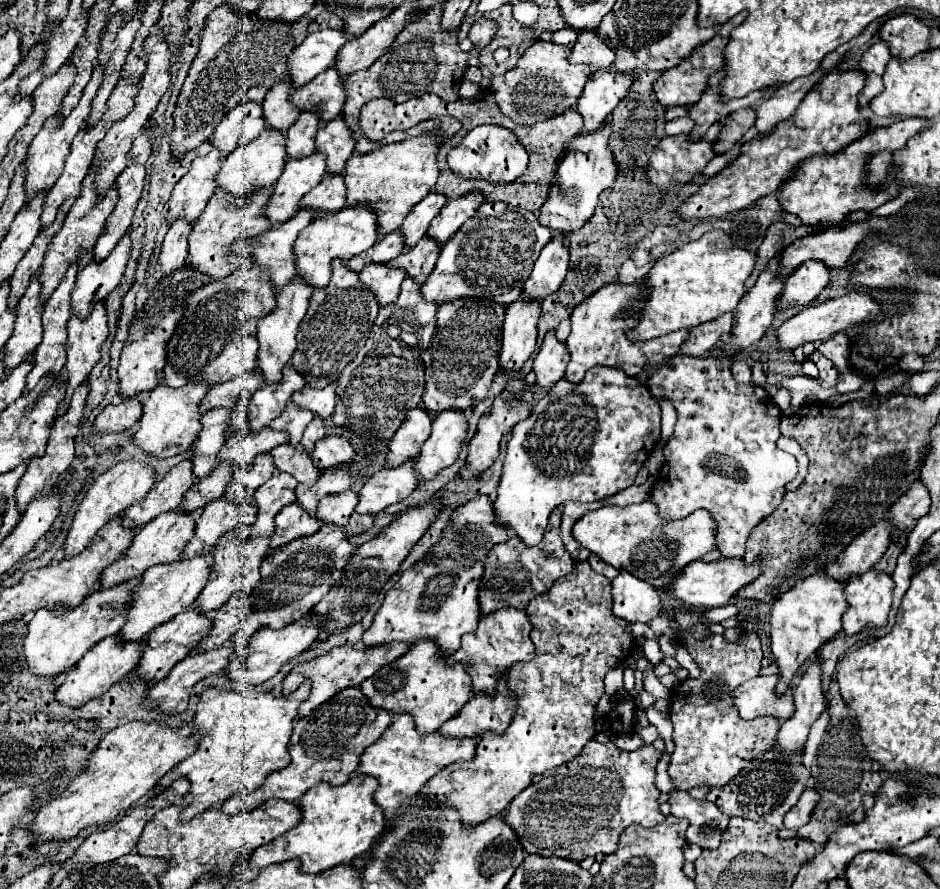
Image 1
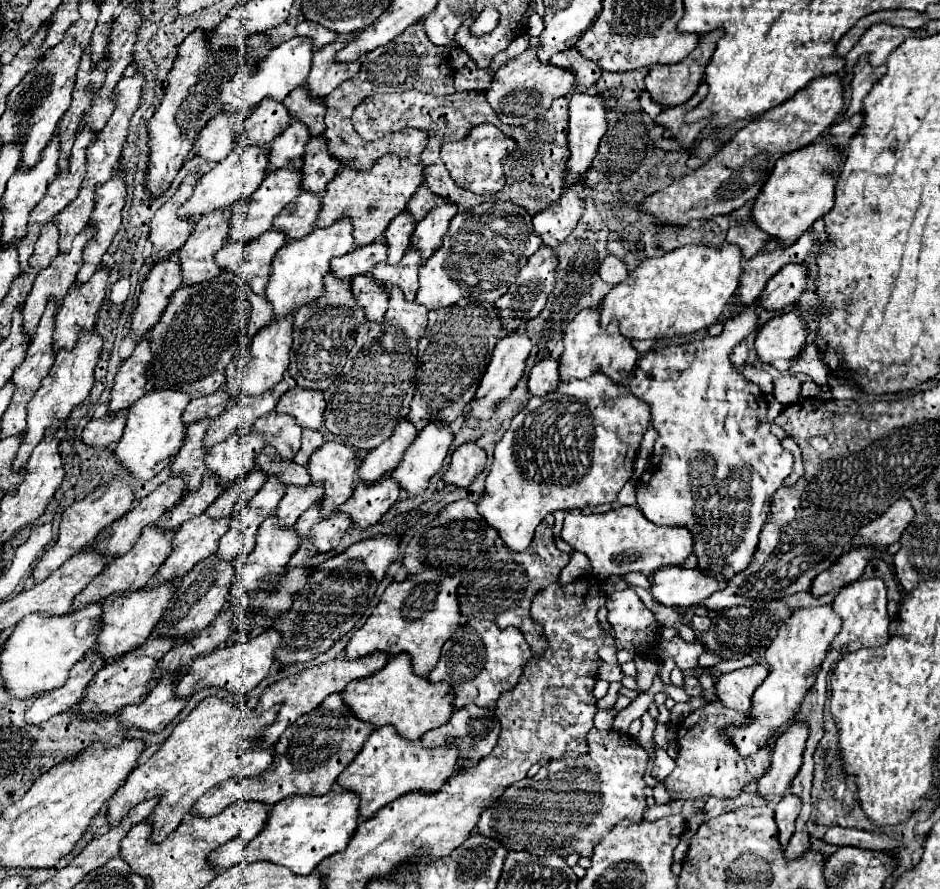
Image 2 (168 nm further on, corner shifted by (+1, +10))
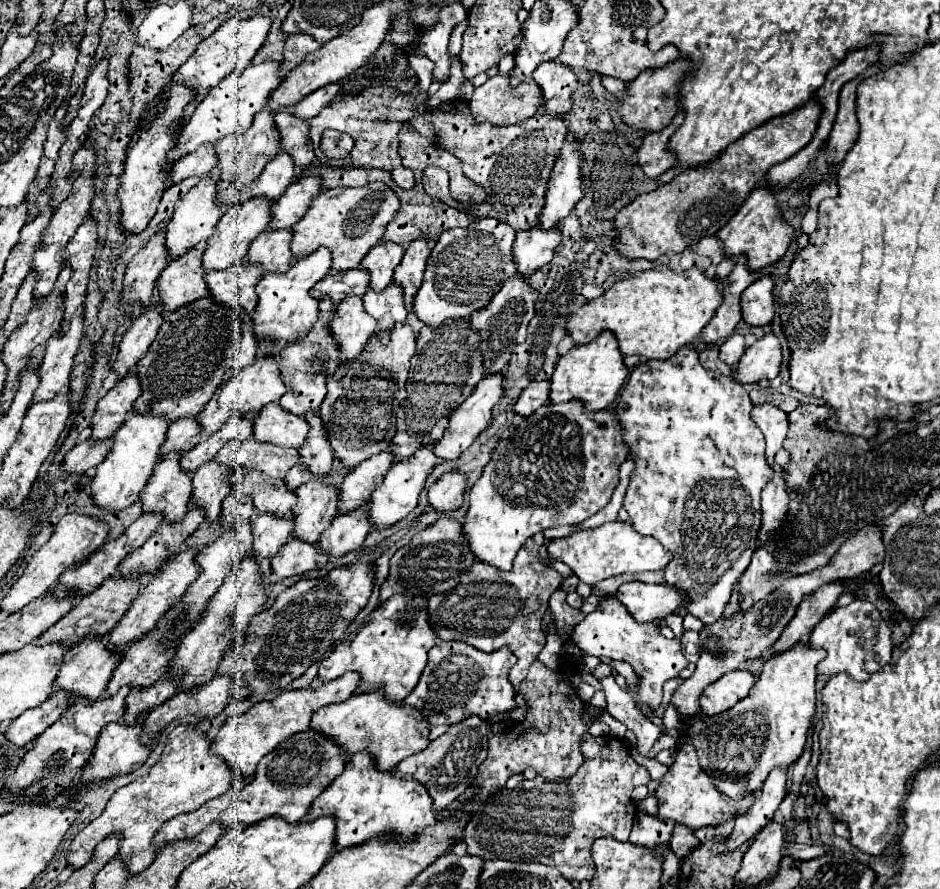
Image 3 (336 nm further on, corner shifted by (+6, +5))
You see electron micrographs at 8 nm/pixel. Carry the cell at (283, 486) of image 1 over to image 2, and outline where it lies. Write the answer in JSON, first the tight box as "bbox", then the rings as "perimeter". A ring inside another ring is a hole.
{"bbox":[217,477,285,559],"perimeter":[[[267,477],[265,485],[257,491],[257,495],[241,509],[239,515],[233,517],[229,531],[219,541],[217,557],[237,559],[241,555],[249,555],[255,547],[255,533],[259,525],[265,521],[269,513],[273,513],[285,493],[285,483],[279,477]]]}

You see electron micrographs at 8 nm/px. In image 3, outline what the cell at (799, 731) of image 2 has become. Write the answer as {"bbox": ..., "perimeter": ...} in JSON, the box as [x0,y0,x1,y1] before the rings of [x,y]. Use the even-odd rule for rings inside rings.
{"bbox":[726,770,786,852],"perimeter":[[[772,770],[764,782],[762,794],[758,796],[750,812],[736,820],[734,830],[726,840],[726,846],[730,852],[734,852],[736,848],[752,840],[772,820],[774,812],[778,810],[780,802],[786,796],[784,790],[786,790],[786,770]]]}

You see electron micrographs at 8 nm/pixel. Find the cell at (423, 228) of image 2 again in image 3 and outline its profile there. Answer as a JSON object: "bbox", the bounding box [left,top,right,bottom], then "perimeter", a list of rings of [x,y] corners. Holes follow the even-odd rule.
{"bbox":[394,238,430,312],"perimeter":[[[424,238],[418,242],[412,242],[408,246],[408,250],[404,252],[402,262],[394,270],[394,282],[398,286],[402,286],[404,304],[406,304],[408,312],[412,312],[412,300],[422,286],[422,276],[426,270],[428,254],[430,254],[430,248],[428,248],[428,242]]]}

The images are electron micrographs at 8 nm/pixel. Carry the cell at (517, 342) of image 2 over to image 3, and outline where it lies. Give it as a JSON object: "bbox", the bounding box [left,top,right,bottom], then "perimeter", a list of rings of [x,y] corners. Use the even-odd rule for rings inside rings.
{"bbox":[432,374,504,462],"perimeter":[[[502,374],[484,376],[484,378],[480,380],[480,384],[476,386],[476,390],[452,412],[450,424],[448,424],[444,436],[432,446],[434,454],[436,454],[442,462],[446,462],[446,460],[456,460],[456,458],[474,442],[474,438],[476,438],[482,430],[486,430],[486,426],[490,424],[492,408],[494,408],[494,404],[502,398],[502,382],[504,382],[504,376],[502,376]]]}

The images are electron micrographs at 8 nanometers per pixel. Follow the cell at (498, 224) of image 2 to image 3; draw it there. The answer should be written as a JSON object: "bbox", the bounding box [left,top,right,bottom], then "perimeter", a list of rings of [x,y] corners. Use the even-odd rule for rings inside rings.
{"bbox":[414,218,518,326],"perimeter":[[[478,218],[472,222],[470,228],[454,228],[454,230],[442,232],[440,240],[430,252],[424,284],[414,296],[414,314],[418,316],[418,320],[422,320],[428,326],[440,326],[446,320],[468,318],[472,312],[484,308],[492,300],[492,296],[502,288],[502,282],[518,274],[512,260],[514,238],[516,238],[516,230],[494,218]]]}

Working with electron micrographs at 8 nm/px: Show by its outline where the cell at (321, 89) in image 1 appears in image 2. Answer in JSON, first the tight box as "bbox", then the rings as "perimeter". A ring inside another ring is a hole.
{"bbox":[283,85,327,135],"perimeter":[[[305,85],[295,87],[283,101],[283,105],[309,127],[309,133],[315,135],[323,135],[325,133],[325,113],[327,113],[327,105],[325,99],[311,97],[309,89]]]}

